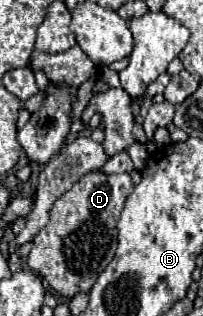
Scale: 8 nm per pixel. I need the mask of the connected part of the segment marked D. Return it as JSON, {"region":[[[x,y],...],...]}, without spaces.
{"region":[[[92,170],[84,174],[54,202],[48,224],[34,238],[28,256],[30,270],[44,278],[56,294],[68,300],[78,292],[90,292],[100,272],[104,272],[116,254],[116,222],[132,190],[134,182],[126,172],[104,174],[102,170]]]}

